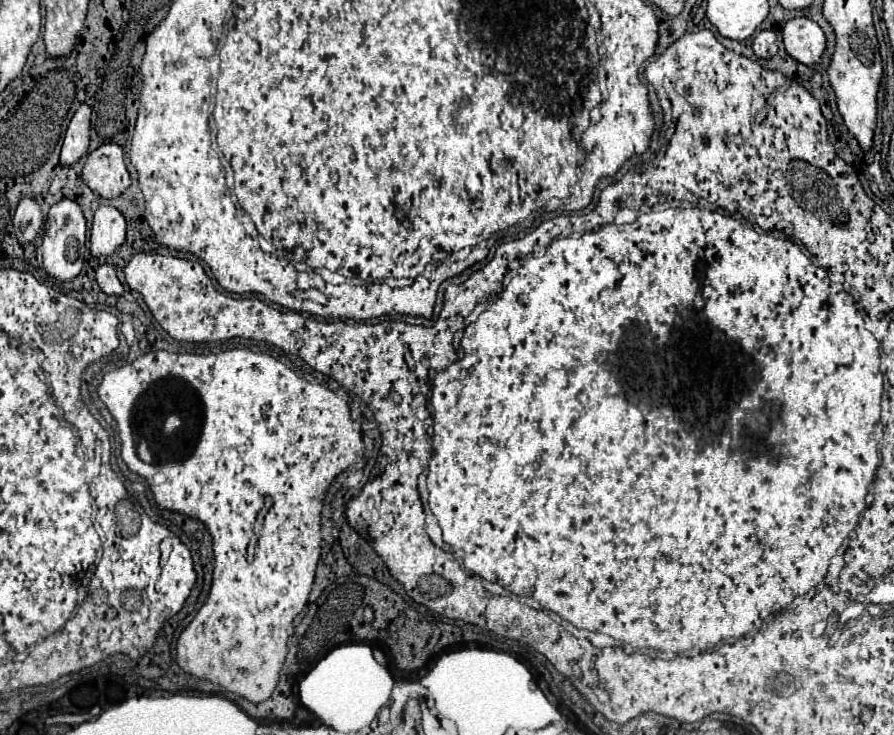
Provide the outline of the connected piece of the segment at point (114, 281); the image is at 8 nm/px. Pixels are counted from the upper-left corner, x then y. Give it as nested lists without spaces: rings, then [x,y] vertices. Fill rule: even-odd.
[[[102,264],[96,270],[96,282],[98,282],[100,290],[106,294],[114,294],[114,296],[124,294],[124,286],[120,284],[120,280],[116,276],[116,268],[112,264]]]

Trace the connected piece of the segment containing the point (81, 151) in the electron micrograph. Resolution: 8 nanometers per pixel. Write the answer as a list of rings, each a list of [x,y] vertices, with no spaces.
[[[82,104],[68,124],[60,152],[60,166],[76,164],[88,152],[88,146],[90,146],[90,106]]]

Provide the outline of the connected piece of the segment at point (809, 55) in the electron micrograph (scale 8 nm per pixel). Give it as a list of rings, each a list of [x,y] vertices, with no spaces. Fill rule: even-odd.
[[[806,16],[788,20],[782,28],[782,38],[786,52],[806,66],[816,64],[826,48],[826,36],[822,28]]]

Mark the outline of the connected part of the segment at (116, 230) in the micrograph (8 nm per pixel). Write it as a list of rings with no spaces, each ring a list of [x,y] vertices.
[[[102,204],[92,220],[90,230],[90,252],[94,258],[98,256],[110,256],[116,252],[116,248],[122,246],[126,238],[126,220],[124,216],[108,206]]]

